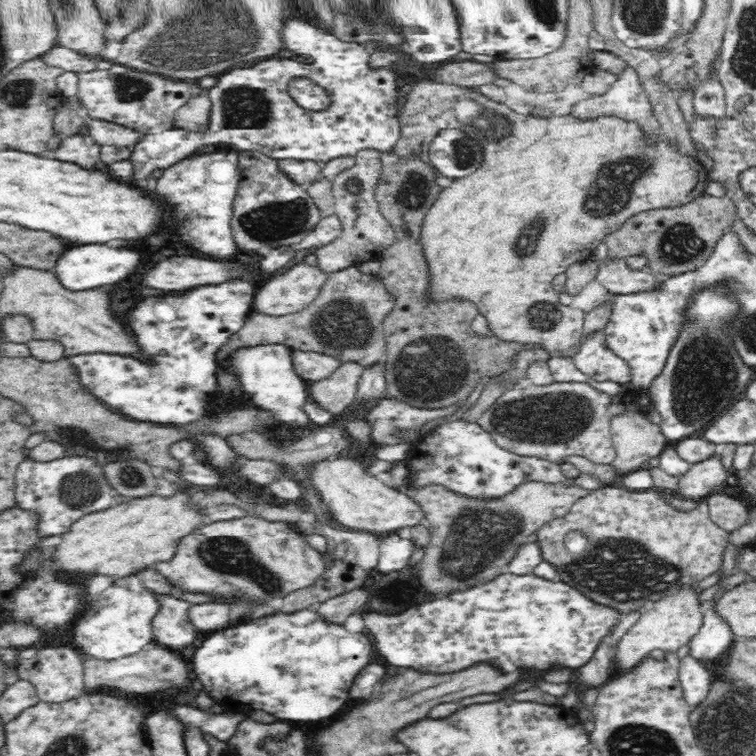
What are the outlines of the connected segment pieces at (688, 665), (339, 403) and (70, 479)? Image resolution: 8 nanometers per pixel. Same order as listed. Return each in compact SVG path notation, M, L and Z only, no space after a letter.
M688 655L679 662L679 682L683 695L687 704L694 710L700 706L709 693L714 674L706 664L697 662L692 656Z
M357 362L341 363L328 378L308 382L308 396L333 417L343 414L355 404L363 372L364 367Z
M64 456L51 461L33 461L26 457L17 465L15 483L16 506L39 516L40 536L63 535L83 516L116 505L114 497L118 495L106 481L103 463L87 456Z

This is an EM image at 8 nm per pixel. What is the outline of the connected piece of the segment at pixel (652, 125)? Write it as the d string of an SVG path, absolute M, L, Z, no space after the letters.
M628 67L604 94L583 99L574 104L571 110L570 114L572 116L576 116L576 118L582 116L584 121L591 121L597 117L620 117L620 119L625 121L636 121L636 124L639 124L640 128L643 129L643 138L646 141L658 141L660 136L662 136L661 124L654 114L646 89L632 67Z

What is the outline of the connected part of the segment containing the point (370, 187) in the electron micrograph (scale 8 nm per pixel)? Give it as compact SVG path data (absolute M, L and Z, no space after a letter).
M375 148L361 150L355 156L354 168L338 174L332 181L334 215L340 220L342 235L330 244L322 245L314 250L319 268L327 274L354 267L368 260L379 260L383 250L395 242L395 231L381 213L380 203L376 201L376 188L384 172L381 158L384 153Z

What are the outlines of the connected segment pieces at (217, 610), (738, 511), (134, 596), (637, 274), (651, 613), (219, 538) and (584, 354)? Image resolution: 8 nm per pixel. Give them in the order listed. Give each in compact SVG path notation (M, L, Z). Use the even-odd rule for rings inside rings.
M193 604L188 610L188 620L192 626L208 632L220 630L230 624L230 606L226 604Z
M714 493L704 501L708 505L711 519L729 533L748 522L751 508L740 498Z
M126 587L107 588L94 608L82 613L74 630L74 642L82 655L95 660L117 660L142 652L156 644L151 622L159 611L158 597L152 591L134 593Z
M609 258L604 260L604 264L599 266L597 279L603 281L603 285L609 292L614 295L625 295L626 292L640 293L642 290L654 290L658 286L658 278L650 273L638 270L630 270L626 265L626 261L622 259L614 259L609 261Z
M684 585L678 592L662 597L642 610L640 618L616 645L613 658L619 673L627 673L636 668L638 664L650 657L653 650L674 654L684 645L689 644L692 637L698 634L703 623L703 608L698 603L699 593L694 591L694 587L696 586Z
M250 515L215 523L207 522L180 538L175 554L169 561L156 563L153 566L156 572L164 576L168 584L174 585L174 589L182 592L204 592L216 600L238 598L236 604L240 604L246 612L238 614L237 622L248 622L250 610L256 606L280 604L288 593L314 584L325 571L323 554L310 547L305 536L296 531L291 523L270 522Z
M604 331L590 335L572 359L578 370L596 382L631 382L628 363L607 347Z

